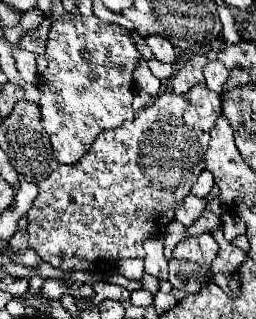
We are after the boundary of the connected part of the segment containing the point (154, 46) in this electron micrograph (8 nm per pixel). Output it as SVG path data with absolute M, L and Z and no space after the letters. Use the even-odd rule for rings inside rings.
M150 35L150 37L146 37L146 45L154 51L154 55L156 55L158 61L162 61L162 63L174 63L174 59L176 59L174 47L172 47L172 43L166 37L162 37L162 35Z

